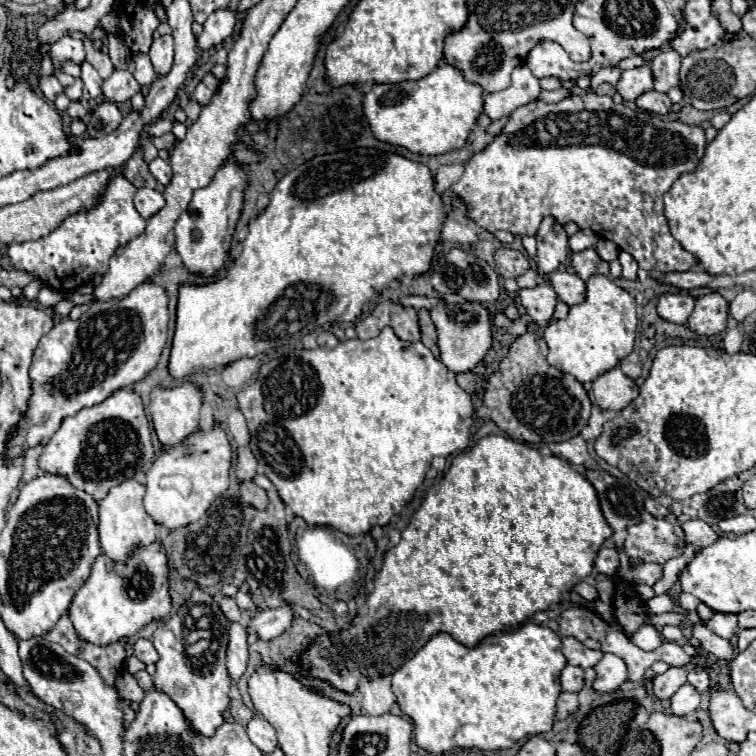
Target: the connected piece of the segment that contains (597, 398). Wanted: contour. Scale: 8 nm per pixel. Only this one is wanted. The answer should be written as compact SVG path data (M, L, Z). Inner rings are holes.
M612 368L592 382L592 398L602 412L620 412L636 396L638 386L620 368Z

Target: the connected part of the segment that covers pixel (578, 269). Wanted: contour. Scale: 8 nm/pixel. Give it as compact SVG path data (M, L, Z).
M588 248L588 250L584 250L584 252L572 254L574 272L576 272L582 280L588 280L590 276L594 276L598 264L600 264L600 256L596 254L594 248Z

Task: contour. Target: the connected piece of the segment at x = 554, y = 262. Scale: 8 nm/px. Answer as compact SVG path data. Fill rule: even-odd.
M544 218L538 228L536 242L538 242L538 252L534 258L538 264L536 272L542 278L548 278L548 274L558 270L558 266L568 256L568 236L556 220Z

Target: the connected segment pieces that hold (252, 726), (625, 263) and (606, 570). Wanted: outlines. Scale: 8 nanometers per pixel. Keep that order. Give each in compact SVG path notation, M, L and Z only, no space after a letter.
M252 718L246 726L248 738L250 742L260 748L264 754L270 754L276 746L278 746L278 738L276 738L276 730L270 726L270 722L266 722L264 718Z
M620 252L618 260L620 260L620 264L622 264L622 276L624 276L626 280L636 280L636 270L638 270L636 260L634 260L628 252Z
M600 546L598 550L598 556L594 560L594 570L600 572L600 574L606 574L606 576L614 576L616 570L618 570L618 552L610 546Z

